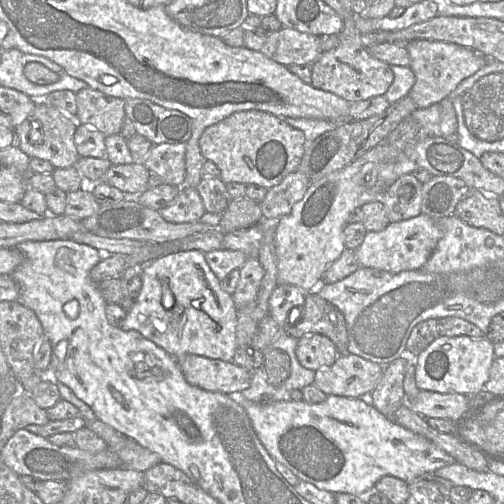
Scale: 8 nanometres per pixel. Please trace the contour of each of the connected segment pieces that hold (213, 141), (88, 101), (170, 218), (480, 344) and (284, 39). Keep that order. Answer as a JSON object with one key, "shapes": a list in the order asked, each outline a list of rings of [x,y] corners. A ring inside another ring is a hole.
{"shapes":[[[[258,110],[236,112],[208,126],[198,143],[202,156],[219,168],[219,178],[225,184],[255,184],[267,189],[299,168],[306,149],[302,131],[288,125],[281,117]]],[[[86,87],[78,91],[75,120],[105,136],[120,134],[124,119],[124,100]]],[[[184,186],[176,199],[158,212],[167,222],[178,224],[200,221],[206,210],[196,188]]],[[[439,336],[416,357],[411,357],[415,366],[416,386],[420,391],[464,395],[475,395],[483,390],[494,358],[494,344],[486,336]]],[[[284,27],[268,34],[260,52],[284,66],[311,65],[323,53],[320,36]]]]}

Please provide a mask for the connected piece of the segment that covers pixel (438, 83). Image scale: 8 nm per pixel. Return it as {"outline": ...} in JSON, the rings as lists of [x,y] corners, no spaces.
{"outline":[[[417,39],[406,44],[410,57],[409,67],[415,75],[415,83],[408,97],[416,104],[417,109],[427,108],[445,99],[466,78],[484,67],[488,58],[481,53],[445,41]]]}

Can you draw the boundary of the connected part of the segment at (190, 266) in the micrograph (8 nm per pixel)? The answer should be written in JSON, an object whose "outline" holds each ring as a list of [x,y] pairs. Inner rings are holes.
{"outline":[[[177,251],[143,266],[141,290],[120,328],[139,332],[177,359],[185,355],[199,355],[229,362],[233,361],[237,348],[237,307],[210,269],[203,252]]]}

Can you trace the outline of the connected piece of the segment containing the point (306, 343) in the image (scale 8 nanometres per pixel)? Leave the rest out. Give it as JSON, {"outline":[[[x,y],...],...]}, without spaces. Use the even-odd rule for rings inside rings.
{"outline":[[[310,334],[297,342],[296,356],[300,364],[307,369],[317,371],[331,366],[339,353],[335,344],[321,334]]]}

